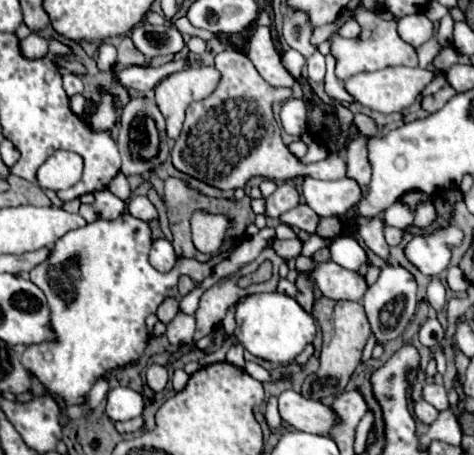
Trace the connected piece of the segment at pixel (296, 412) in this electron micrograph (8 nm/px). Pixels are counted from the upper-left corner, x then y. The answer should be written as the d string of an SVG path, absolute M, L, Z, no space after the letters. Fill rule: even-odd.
M286 389L280 393L278 397L278 411L282 415L284 421L288 421L294 429L298 431L308 431L308 433L318 433L318 435L326 435L330 431L330 427L336 423L336 415L330 407L324 407L324 415L322 415L322 425L320 419L316 415L316 403L304 399L302 395L298 395L292 389Z

